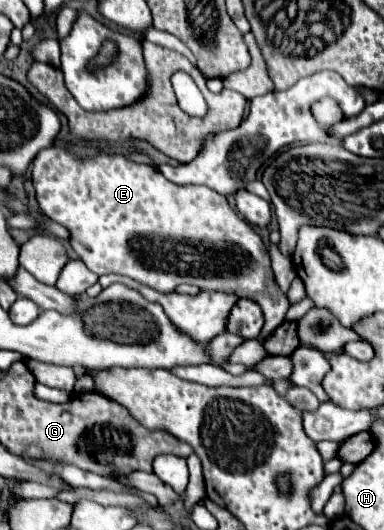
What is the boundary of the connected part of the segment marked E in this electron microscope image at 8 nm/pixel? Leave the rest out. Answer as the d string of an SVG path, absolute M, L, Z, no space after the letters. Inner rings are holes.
M60 146L44 148L32 162L32 180L42 212L66 226L72 234L70 246L78 258L96 274L130 276L160 292L174 292L178 284L194 284L200 290L232 292L238 298L256 300L266 316L260 340L266 340L282 322L290 302L280 292L270 266L270 254L252 226L230 208L228 200L206 186L178 186L166 180L158 168L134 164L118 154L80 158Z

